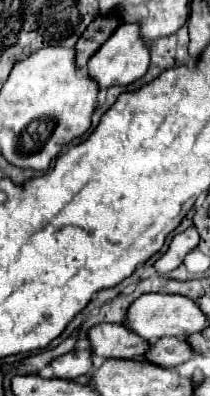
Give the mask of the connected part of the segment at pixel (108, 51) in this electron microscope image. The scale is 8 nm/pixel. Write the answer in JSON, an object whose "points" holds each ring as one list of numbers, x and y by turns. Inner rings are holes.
{"points":[[123,24,91,56,91,60,87,64,87,74,103,90,103,88,109,88,109,86,127,86,131,82,139,80,139,78,145,76,147,68,149,68,149,48,139,36,139,26,137,24]]}

